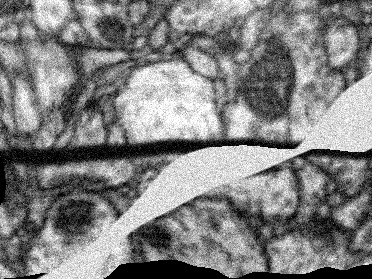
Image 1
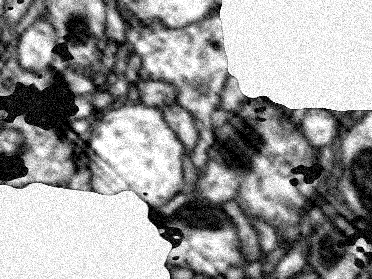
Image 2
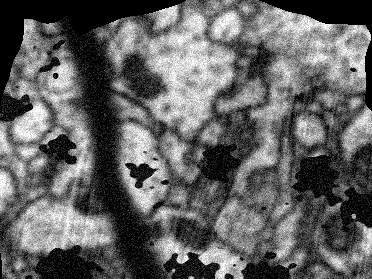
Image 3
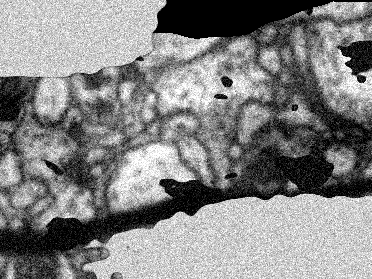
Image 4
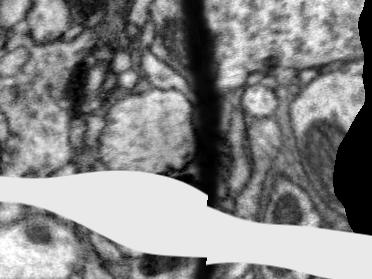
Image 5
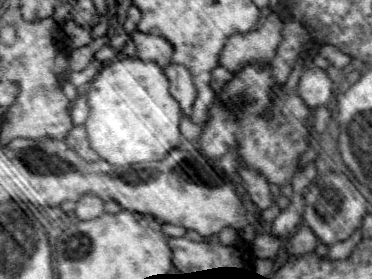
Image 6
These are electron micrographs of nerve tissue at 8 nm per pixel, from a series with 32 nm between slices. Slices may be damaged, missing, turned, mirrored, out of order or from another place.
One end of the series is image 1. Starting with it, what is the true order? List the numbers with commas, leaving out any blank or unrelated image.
1, 4, 2, 6, 3, 5

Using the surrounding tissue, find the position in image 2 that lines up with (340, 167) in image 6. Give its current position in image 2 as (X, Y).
(344, 206)

